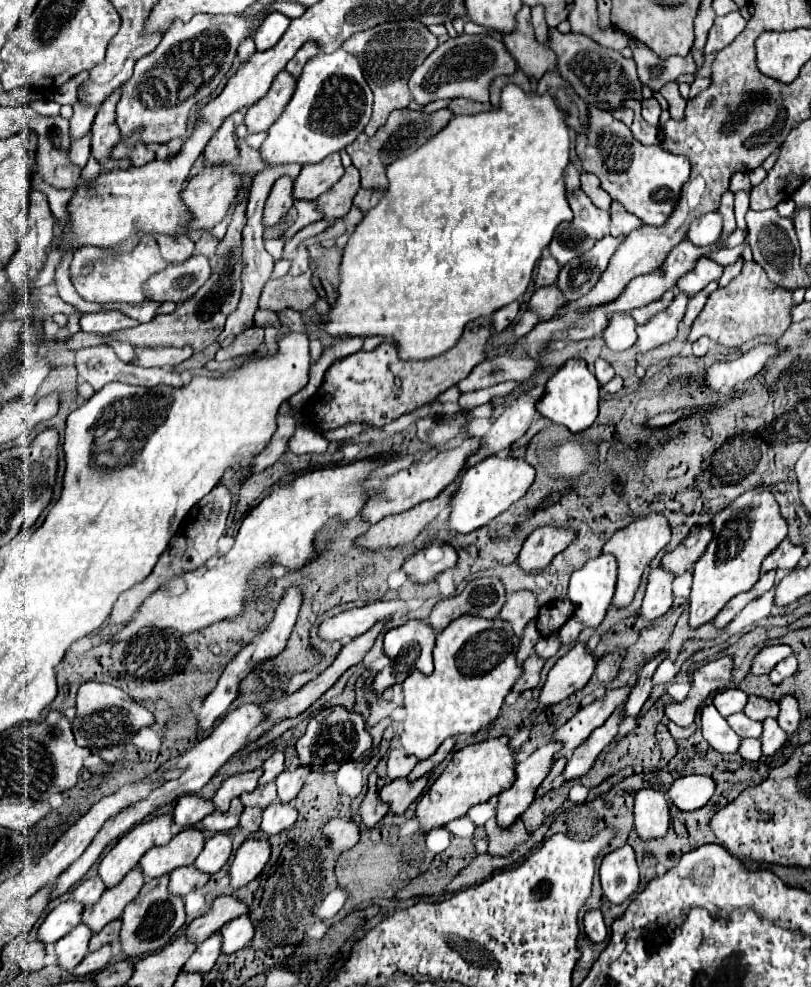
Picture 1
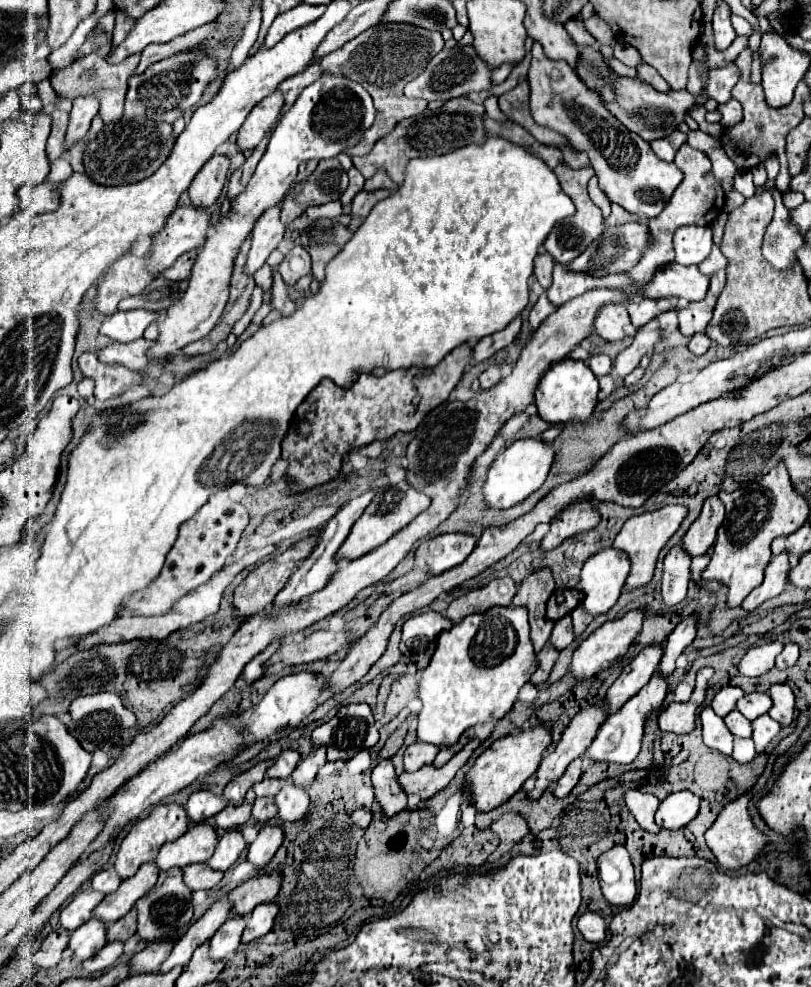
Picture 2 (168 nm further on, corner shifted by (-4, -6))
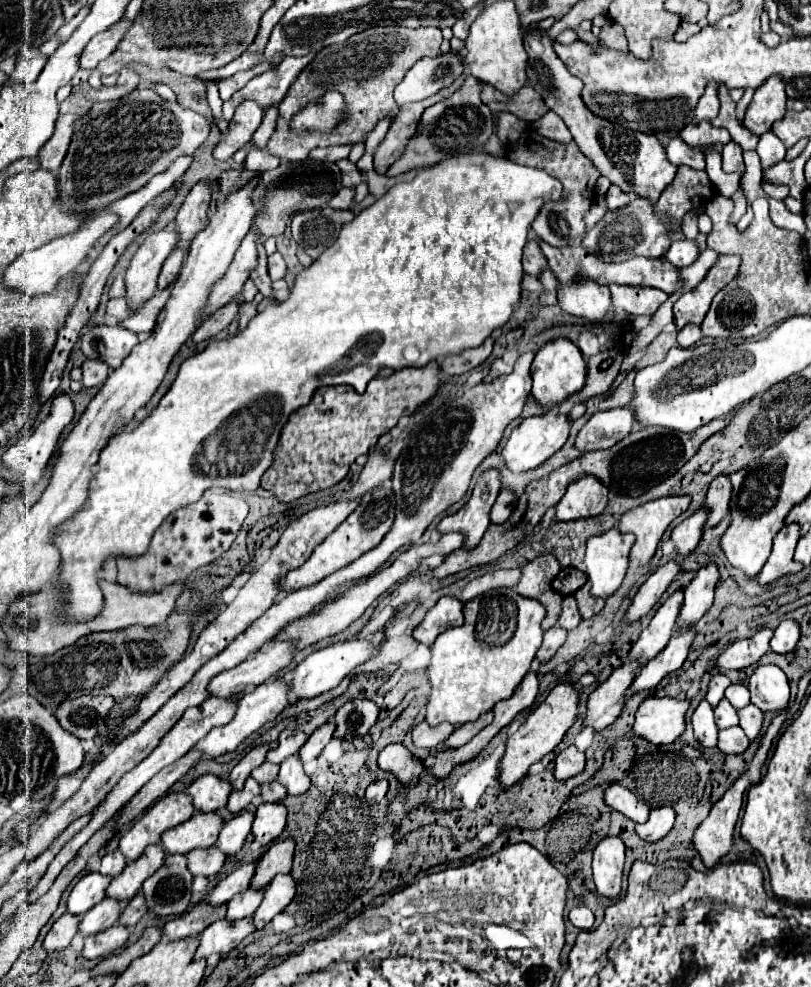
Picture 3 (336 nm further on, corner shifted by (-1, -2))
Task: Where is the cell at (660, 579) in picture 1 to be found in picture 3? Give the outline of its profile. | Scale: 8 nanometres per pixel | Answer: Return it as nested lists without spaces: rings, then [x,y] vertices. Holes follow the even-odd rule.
[[[700,508],[682,524],[672,530],[672,542],[676,546],[676,560],[686,560],[700,542],[702,526],[706,522],[706,508]]]

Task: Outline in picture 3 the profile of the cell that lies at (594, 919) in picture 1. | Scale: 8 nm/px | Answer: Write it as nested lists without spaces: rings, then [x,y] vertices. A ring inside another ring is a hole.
[[[580,906],[580,908],[570,910],[568,918],[570,918],[570,922],[572,922],[576,928],[580,928],[580,930],[590,930],[590,928],[594,926],[594,914],[592,914],[592,910],[586,908],[586,906]]]

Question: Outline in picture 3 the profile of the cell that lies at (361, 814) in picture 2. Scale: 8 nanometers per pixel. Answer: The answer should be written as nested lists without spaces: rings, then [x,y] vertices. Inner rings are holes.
[[[376,780],[366,788],[366,800],[368,802],[380,802],[386,796],[388,780]]]

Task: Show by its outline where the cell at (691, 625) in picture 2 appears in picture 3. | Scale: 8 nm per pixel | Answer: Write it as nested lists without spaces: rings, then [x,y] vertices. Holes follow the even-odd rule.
[[[708,564],[706,568],[700,568],[696,578],[688,584],[684,590],[684,606],[680,608],[680,618],[676,622],[676,630],[680,626],[692,626],[698,624],[698,620],[710,610],[714,600],[714,584],[718,582],[718,568],[716,564]]]

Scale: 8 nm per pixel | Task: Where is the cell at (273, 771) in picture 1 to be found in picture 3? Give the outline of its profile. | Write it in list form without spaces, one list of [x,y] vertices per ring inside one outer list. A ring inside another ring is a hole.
[[[286,728],[278,738],[278,746],[266,754],[266,760],[272,764],[280,764],[280,762],[284,762],[284,758],[298,754],[298,750],[302,748],[304,742],[306,742],[306,734],[302,734],[300,730],[294,730],[294,728]]]

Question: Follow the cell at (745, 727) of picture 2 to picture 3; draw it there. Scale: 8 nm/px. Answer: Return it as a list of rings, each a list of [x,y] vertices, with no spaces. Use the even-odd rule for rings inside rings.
[[[726,698],[714,708],[714,716],[716,716],[718,728],[732,728],[732,726],[738,726],[738,710],[736,710]]]

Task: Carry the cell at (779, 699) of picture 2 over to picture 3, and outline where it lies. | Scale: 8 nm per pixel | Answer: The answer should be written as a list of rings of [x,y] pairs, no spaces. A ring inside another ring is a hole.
[[[758,666],[750,676],[752,704],[762,712],[782,712],[788,708],[790,686],[788,678],[778,666]]]

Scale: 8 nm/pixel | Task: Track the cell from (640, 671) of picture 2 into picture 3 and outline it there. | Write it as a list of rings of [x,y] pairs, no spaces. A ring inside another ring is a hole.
[[[682,590],[674,592],[654,614],[648,628],[640,634],[638,642],[632,646],[628,660],[638,660],[640,664],[648,662],[648,658],[656,658],[656,654],[668,644],[672,636],[672,628],[676,624],[678,612],[682,606]]]

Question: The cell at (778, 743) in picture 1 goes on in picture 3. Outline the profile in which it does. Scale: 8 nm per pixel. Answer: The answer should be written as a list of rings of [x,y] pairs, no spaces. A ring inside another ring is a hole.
[[[754,704],[738,710],[740,716],[740,728],[746,732],[746,736],[750,740],[756,740],[760,730],[762,730],[762,722],[764,722],[764,712],[760,712]]]

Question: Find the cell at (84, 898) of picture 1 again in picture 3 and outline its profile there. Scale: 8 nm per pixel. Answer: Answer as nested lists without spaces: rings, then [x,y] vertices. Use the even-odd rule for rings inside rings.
[[[116,850],[116,852],[110,852],[110,854],[104,854],[102,856],[102,864],[100,864],[100,874],[104,876],[110,876],[110,878],[116,878],[126,866],[126,860],[124,856]]]

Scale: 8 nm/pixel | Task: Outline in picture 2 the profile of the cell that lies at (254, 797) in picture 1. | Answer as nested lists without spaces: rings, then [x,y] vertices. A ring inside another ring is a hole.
[[[263,778],[261,782],[257,782],[253,786],[255,794],[261,798],[261,796],[275,796],[279,792],[279,786],[281,786],[281,780],[279,778]]]

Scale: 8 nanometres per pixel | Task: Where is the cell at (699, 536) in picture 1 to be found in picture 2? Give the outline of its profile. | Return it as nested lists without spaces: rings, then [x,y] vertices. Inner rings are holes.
[[[709,496],[703,504],[701,516],[689,526],[687,534],[683,536],[683,546],[691,556],[699,556],[707,552],[717,536],[717,530],[725,518],[725,506],[719,496]]]

